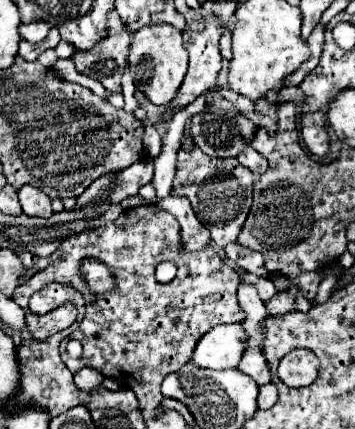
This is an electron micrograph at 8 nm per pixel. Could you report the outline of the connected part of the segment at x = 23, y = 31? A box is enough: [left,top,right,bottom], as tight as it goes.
[20,21,50,45]

